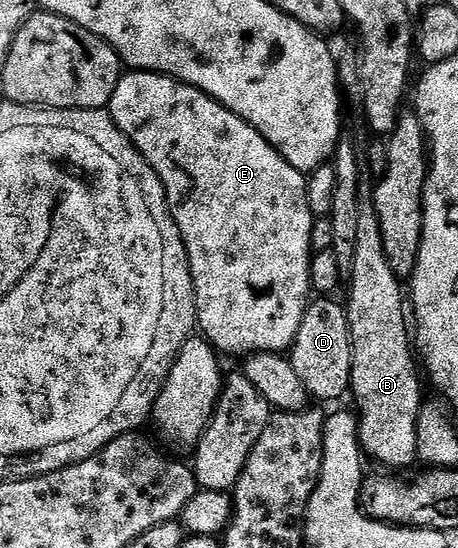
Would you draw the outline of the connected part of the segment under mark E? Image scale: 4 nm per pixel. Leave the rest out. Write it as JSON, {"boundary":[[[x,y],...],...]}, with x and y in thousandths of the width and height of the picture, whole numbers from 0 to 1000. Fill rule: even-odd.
{"boundary":[[[275,131],[251,159],[251,173],[242,173],[234,204],[247,212],[247,221],[260,232],[260,239],[269,239],[269,246],[282,252],[293,272],[312,281],[319,297],[341,312],[356,334],[369,389],[378,396],[378,405],[391,414],[391,429],[408,458],[413,493],[424,520],[424,557],[430,562],[428,599],[437,613],[445,615],[476,646],[502,644],[520,655],[557,642],[614,648],[638,639],[640,620],[653,604],[653,589],[662,589],[666,566],[679,555],[675,478],[688,454],[683,449],[688,398],[670,370],[668,318],[635,305],[635,297],[627,297],[627,290],[618,290],[618,283],[609,283],[609,276],[600,276],[600,268],[592,268],[592,261],[583,261],[583,254],[574,254],[574,246],[557,239],[557,232],[548,232],[522,210],[513,210],[496,195],[480,192],[467,177],[456,177],[443,166],[404,155],[380,141],[362,141],[358,133]]]}

